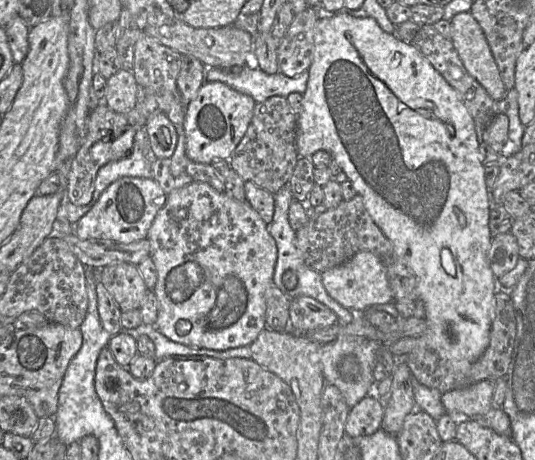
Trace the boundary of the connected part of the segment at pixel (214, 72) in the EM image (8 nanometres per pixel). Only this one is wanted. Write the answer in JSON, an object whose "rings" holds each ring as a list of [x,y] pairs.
{"rings":[[[254,62],[246,64],[239,73],[217,67],[206,67],[206,82],[225,83],[234,90],[249,95],[256,103],[261,103],[272,96],[304,94],[308,77],[308,70],[295,77],[285,76],[281,72],[267,74]]]}

